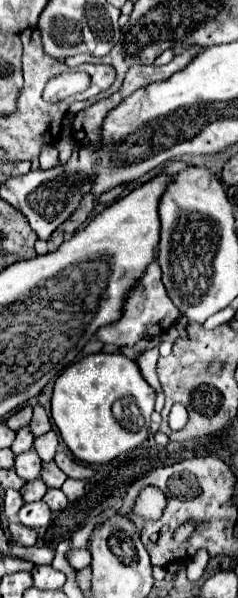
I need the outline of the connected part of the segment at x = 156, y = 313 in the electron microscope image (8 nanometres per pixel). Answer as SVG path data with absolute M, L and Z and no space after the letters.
M154 261L152 267L148 267L148 271L144 273L144 279L136 283L136 291L132 291L132 299L128 299L128 307L124 307L124 319L120 319L120 323L112 323L112 327L102 327L100 331L96 331L96 337L102 343L114 343L118 347L126 347L138 343L144 337L166 333L178 317L180 311L166 295L166 289L160 279L160 265L158 261Z

